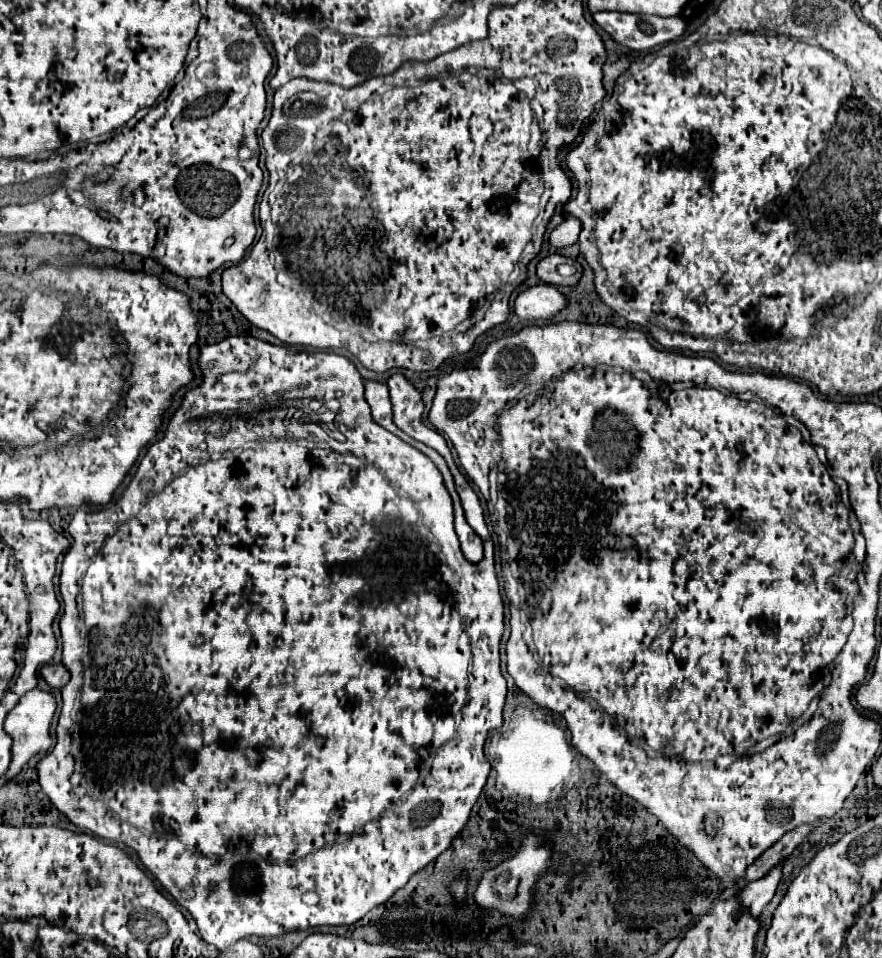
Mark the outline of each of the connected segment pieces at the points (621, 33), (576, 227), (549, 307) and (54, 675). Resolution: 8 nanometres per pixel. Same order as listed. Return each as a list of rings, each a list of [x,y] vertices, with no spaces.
[[[594,13],[594,21],[620,45],[634,51],[648,51],[652,47],[678,39],[686,23],[680,17],[630,15],[630,13]]]
[[[568,217],[564,223],[560,223],[552,233],[550,233],[550,245],[554,247],[568,247],[576,243],[580,233],[580,221],[576,217]]]
[[[534,285],[518,293],[514,313],[520,319],[552,319],[566,305],[564,295],[552,285]]]
[[[62,663],[44,667],[44,671],[40,671],[40,675],[42,675],[52,687],[64,687],[64,685],[70,681],[70,671],[68,671],[68,667],[62,665]]]

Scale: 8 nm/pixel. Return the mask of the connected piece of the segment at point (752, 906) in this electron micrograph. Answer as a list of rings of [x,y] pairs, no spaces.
[[[782,863],[774,865],[768,875],[764,875],[762,879],[750,881],[742,891],[740,891],[740,901],[744,903],[744,907],[748,911],[752,911],[752,915],[760,915],[760,911],[772,901],[776,887],[782,879]]]

